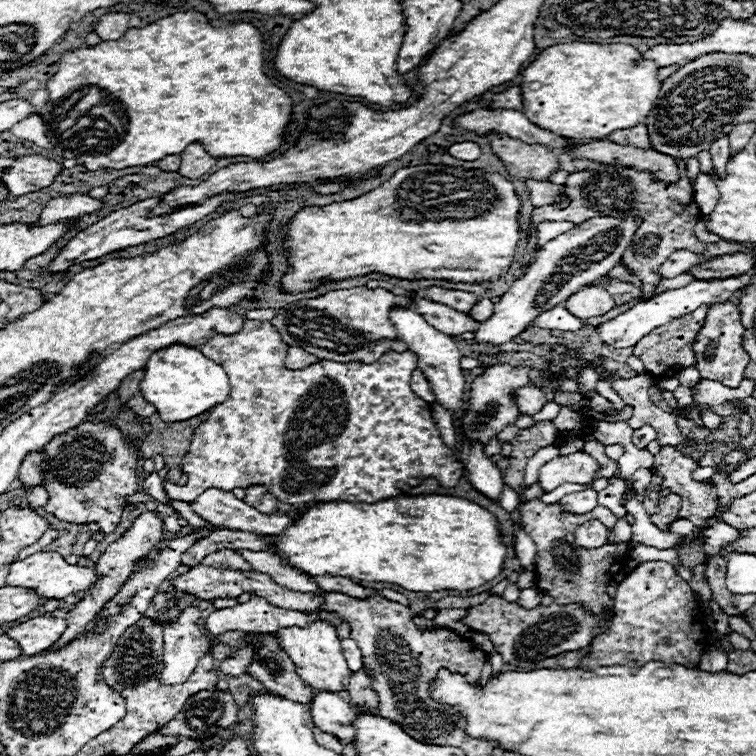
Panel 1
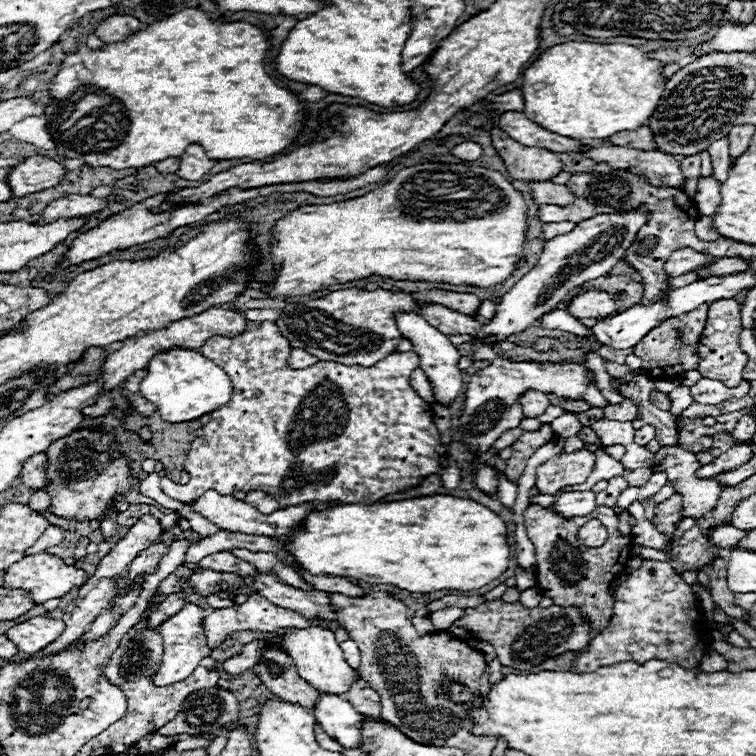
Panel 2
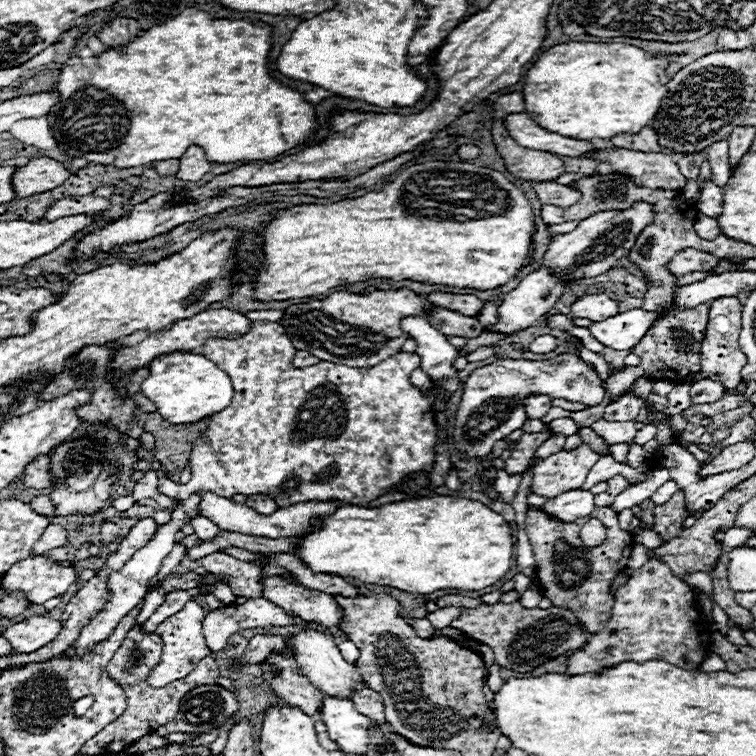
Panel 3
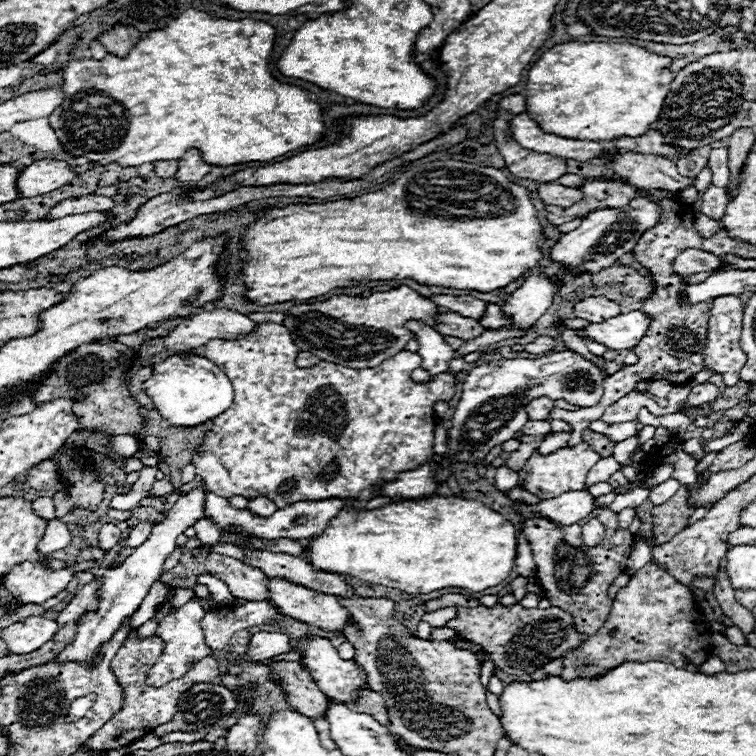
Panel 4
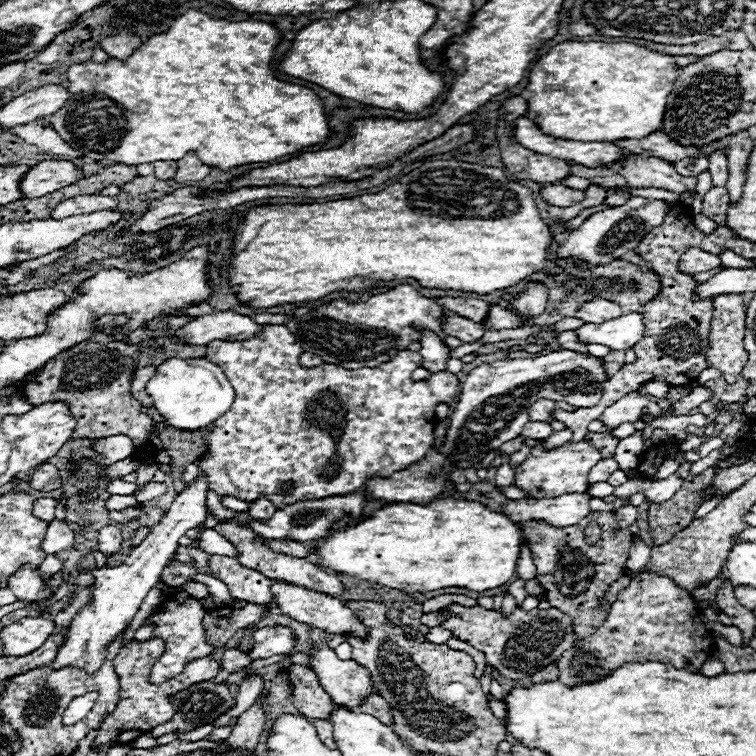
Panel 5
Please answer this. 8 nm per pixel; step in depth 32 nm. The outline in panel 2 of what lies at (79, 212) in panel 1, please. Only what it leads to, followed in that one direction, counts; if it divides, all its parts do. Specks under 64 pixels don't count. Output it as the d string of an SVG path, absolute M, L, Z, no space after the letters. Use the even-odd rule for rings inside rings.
M68 196L68 198L58 198L42 214L40 222L54 222L58 218L72 218L72 216L88 216L94 212L100 212L108 206L104 198L94 198L94 196Z

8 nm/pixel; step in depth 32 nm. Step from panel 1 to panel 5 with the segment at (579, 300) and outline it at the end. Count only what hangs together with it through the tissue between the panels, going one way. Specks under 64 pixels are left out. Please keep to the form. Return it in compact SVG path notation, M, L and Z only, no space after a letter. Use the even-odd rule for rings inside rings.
M592 298L584 302L576 312L576 318L592 324L602 324L606 320L614 320L620 316L622 316L622 308L616 302L610 302L604 298Z

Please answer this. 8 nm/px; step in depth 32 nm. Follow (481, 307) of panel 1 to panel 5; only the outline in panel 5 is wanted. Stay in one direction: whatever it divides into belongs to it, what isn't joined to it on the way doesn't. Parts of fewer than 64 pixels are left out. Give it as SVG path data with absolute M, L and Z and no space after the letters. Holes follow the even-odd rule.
M492 306L486 328L492 328L492 330L496 330L496 328L518 328L522 324L524 322L518 318L516 312L510 312L510 310L500 308L500 306Z

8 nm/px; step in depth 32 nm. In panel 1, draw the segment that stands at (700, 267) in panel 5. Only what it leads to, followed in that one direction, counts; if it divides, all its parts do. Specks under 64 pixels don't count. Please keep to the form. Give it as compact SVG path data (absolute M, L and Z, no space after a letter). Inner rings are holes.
M676 250L662 266L660 266L660 274L664 278L674 278L678 274L688 272L692 266L698 266L700 262L706 262L708 258L702 254L694 254L690 250Z

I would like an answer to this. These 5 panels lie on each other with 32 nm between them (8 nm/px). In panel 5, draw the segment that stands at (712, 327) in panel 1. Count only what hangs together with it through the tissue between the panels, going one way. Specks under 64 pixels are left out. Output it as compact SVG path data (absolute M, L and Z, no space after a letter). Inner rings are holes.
M720 294L714 298L714 316L712 316L712 342L708 348L708 364L724 372L728 384L734 384L740 376L748 352L744 350L746 336L746 300L744 294Z

